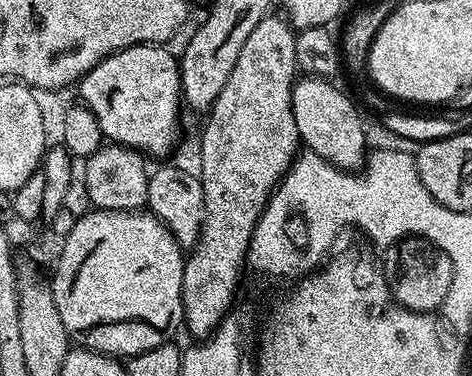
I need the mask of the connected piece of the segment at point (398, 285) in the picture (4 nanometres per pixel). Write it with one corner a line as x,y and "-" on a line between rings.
406,235
404,239
396,240
384,255
383,278
396,306
426,313
436,312
446,306
449,291
453,288
453,262
447,253
420,235

